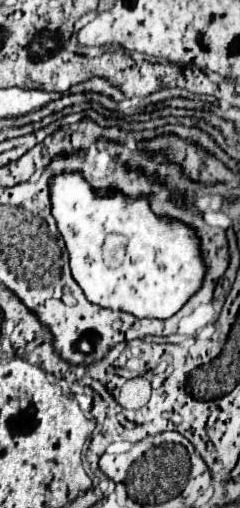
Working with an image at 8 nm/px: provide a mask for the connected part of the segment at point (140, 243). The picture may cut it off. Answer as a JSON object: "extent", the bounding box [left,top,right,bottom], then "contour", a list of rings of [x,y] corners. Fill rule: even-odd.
{"extent":[49,171,205,319],"contour":[[[73,171],[73,173],[59,173],[59,175],[53,175],[49,179],[49,199],[51,199],[51,215],[55,217],[55,223],[57,223],[57,229],[65,241],[65,247],[67,247],[67,253],[69,253],[69,265],[71,265],[71,275],[73,279],[77,281],[77,285],[83,289],[85,297],[95,303],[95,305],[101,305],[101,307],[107,307],[107,309],[117,309],[117,311],[123,311],[123,313],[129,313],[137,319],[169,319],[173,317],[201,287],[203,287],[203,277],[205,277],[205,261],[201,257],[201,241],[199,237],[195,235],[195,231],[181,223],[181,221],[175,221],[171,217],[161,217],[161,215],[155,215],[151,211],[151,199],[149,195],[141,195],[141,197],[129,197],[125,195],[123,191],[113,191],[113,193],[107,193],[107,195],[97,195],[97,189],[93,189],[89,185],[89,181],[85,179],[83,173],[79,171]],[[109,235],[119,235],[119,243],[105,243],[105,239]]]}

